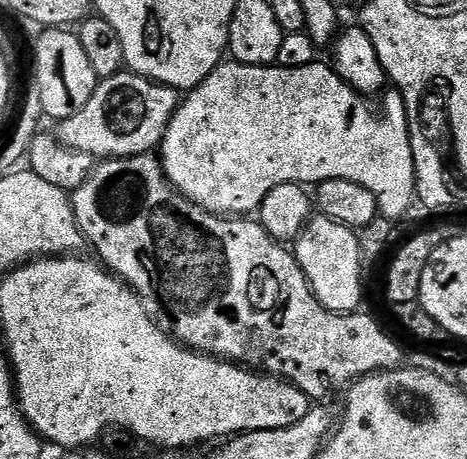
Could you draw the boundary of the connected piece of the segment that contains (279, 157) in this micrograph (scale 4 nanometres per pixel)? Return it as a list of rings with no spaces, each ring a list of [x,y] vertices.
[[[233,59],[223,60],[194,89],[189,90],[181,98],[178,110],[172,115],[172,119],[166,128],[166,134],[160,146],[160,160],[162,170],[166,173],[166,180],[174,186],[178,192],[183,193],[192,203],[196,203],[202,209],[219,215],[250,215],[253,211],[261,210],[268,191],[272,191],[281,185],[300,185],[303,187],[317,187],[321,181],[328,179],[348,179],[352,183],[360,183],[360,187],[368,187],[372,195],[378,197],[378,212],[387,217],[391,223],[398,223],[398,220],[416,205],[416,194],[418,191],[418,180],[416,179],[416,167],[414,166],[414,155],[412,153],[410,139],[410,120],[406,114],[406,101],[401,93],[390,91],[381,98],[382,114],[377,117],[370,110],[371,102],[361,97],[329,64],[315,63],[308,67],[296,67],[295,69],[284,69],[281,65],[245,65]]]

